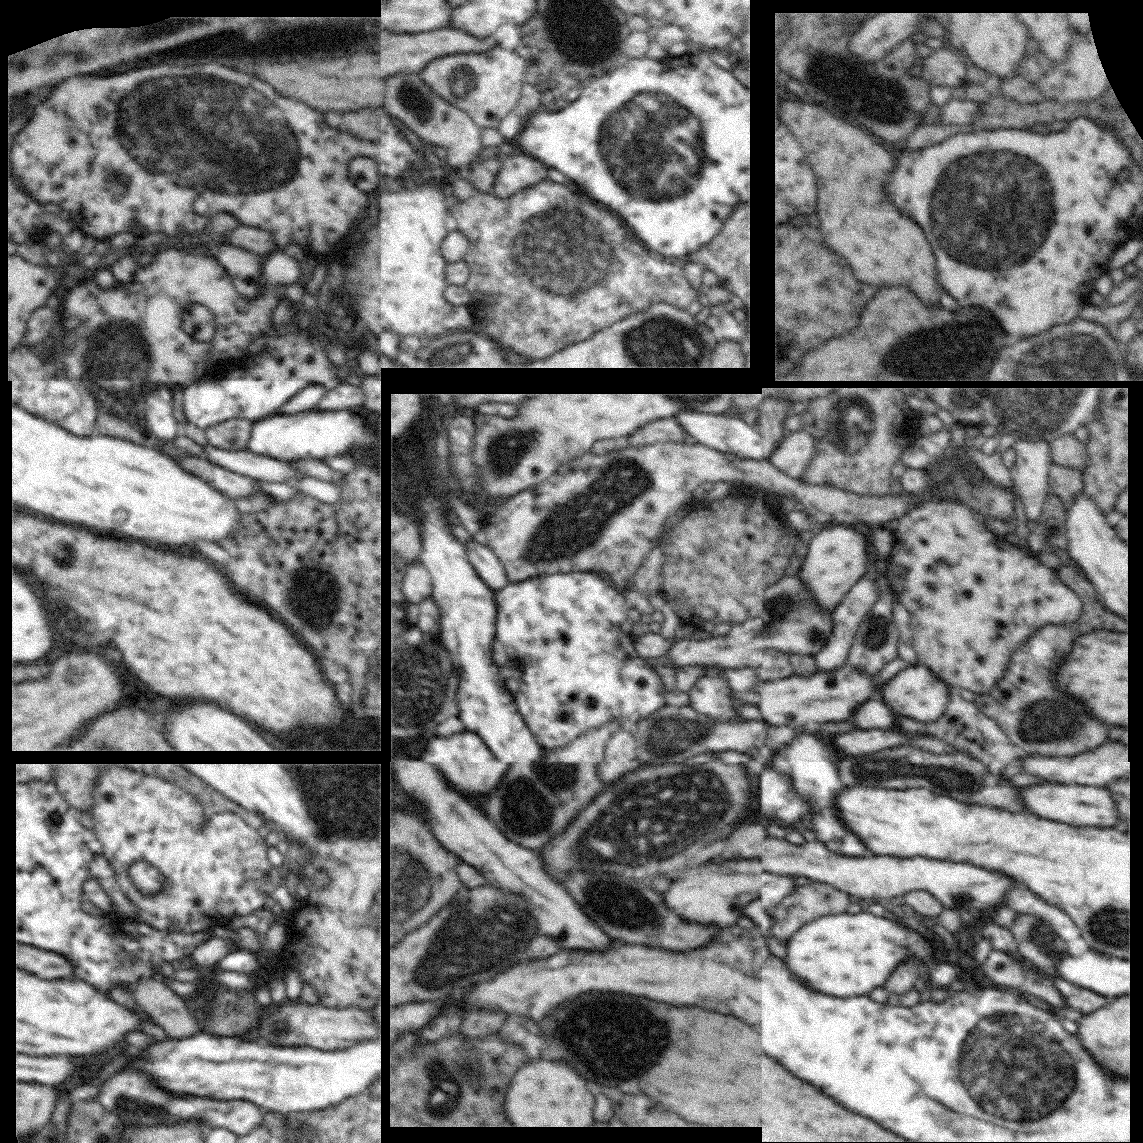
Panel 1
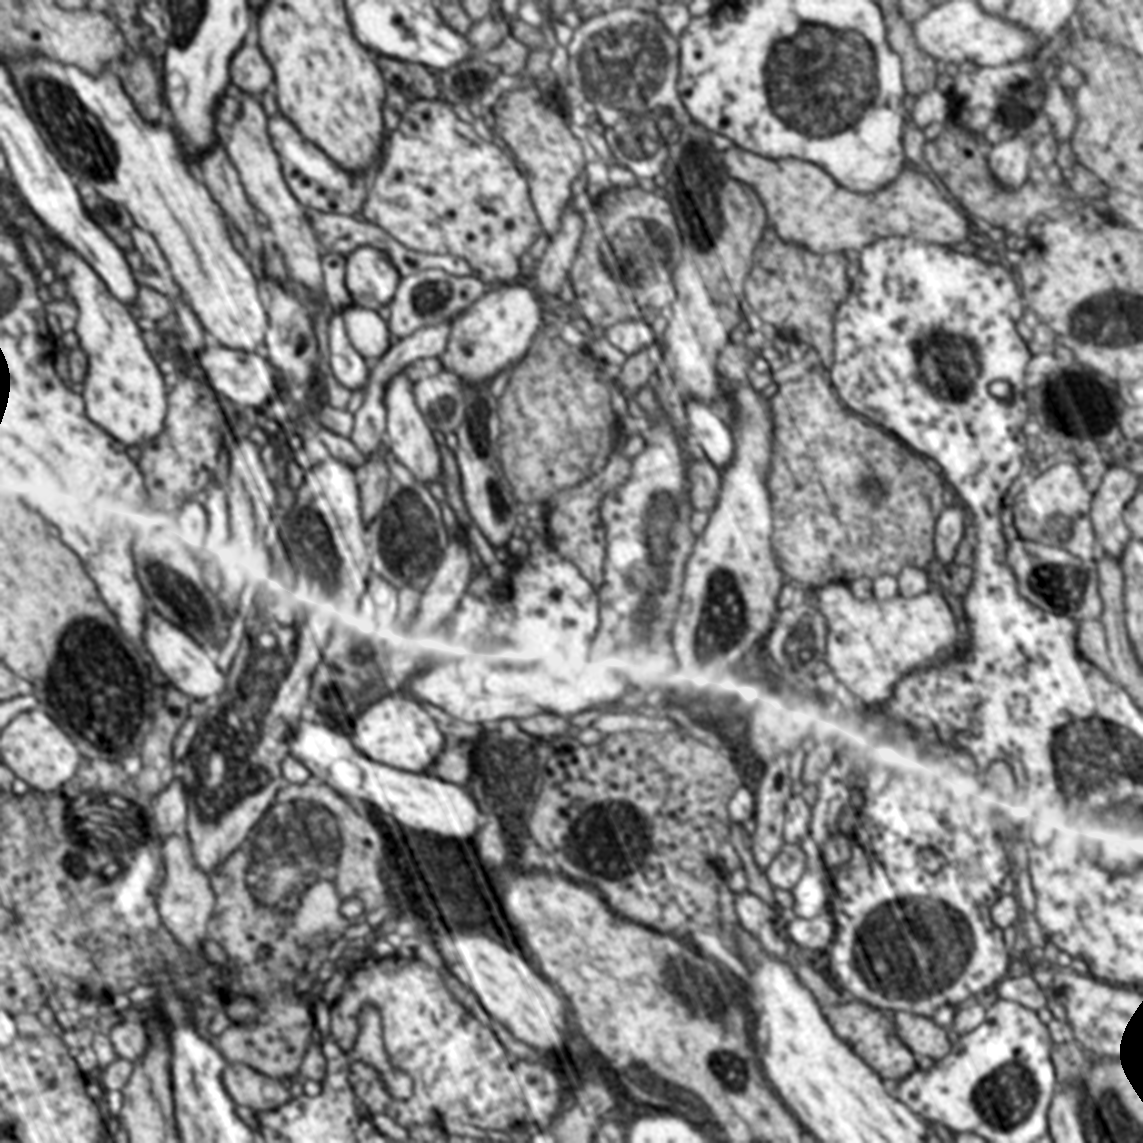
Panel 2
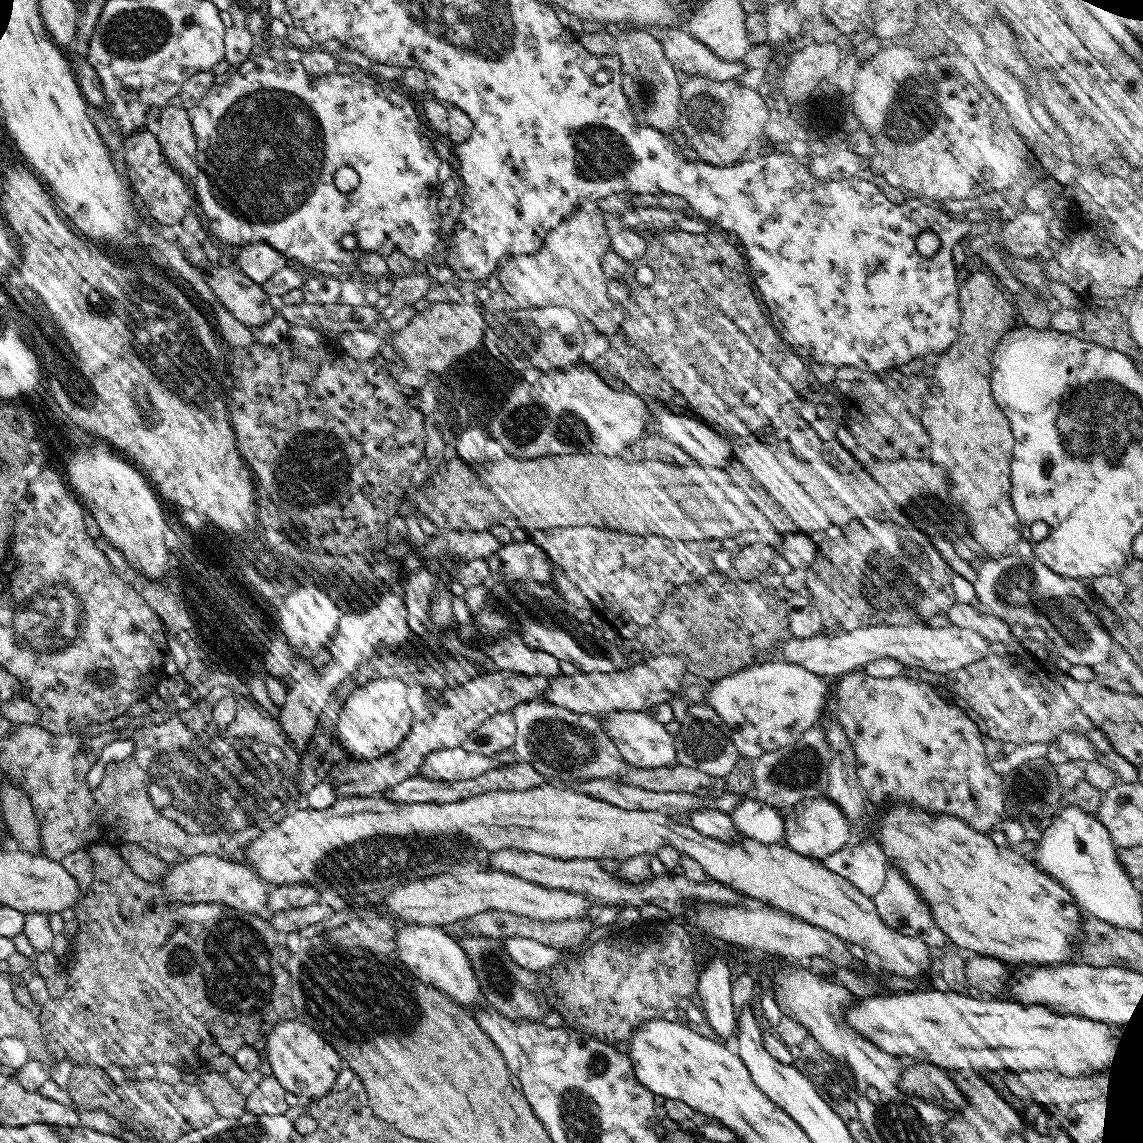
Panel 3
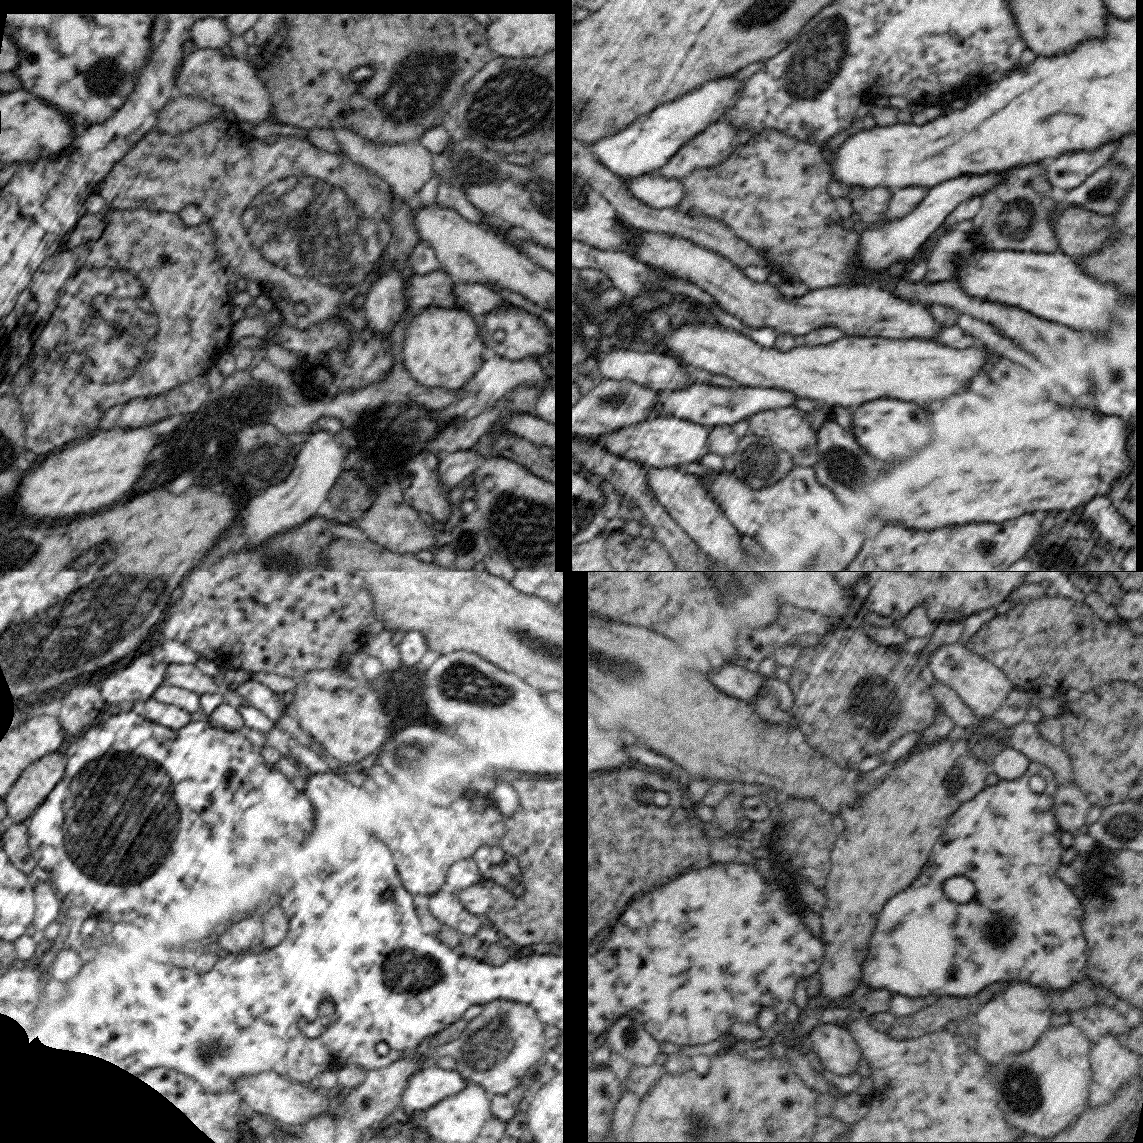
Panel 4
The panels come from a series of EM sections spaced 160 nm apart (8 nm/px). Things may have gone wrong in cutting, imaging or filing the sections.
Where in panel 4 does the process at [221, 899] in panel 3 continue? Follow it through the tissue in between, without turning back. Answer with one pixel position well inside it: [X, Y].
[405, 168]

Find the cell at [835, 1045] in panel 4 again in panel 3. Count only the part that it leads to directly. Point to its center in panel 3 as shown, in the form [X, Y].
[1025, 237]

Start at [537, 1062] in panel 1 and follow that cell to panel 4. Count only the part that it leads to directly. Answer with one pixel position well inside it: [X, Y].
[530, 20]

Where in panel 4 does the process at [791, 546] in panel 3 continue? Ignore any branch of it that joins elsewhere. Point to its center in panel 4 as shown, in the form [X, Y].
[731, 678]

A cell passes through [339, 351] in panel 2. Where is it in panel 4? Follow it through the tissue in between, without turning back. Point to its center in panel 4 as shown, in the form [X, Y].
[715, 405]

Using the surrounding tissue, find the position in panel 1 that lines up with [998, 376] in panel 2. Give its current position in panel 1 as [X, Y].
[629, 100]

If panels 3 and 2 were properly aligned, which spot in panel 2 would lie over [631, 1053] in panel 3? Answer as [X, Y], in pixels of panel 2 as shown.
[117, 427]

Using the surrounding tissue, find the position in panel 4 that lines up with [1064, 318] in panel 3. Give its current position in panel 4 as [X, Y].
[922, 1011]

